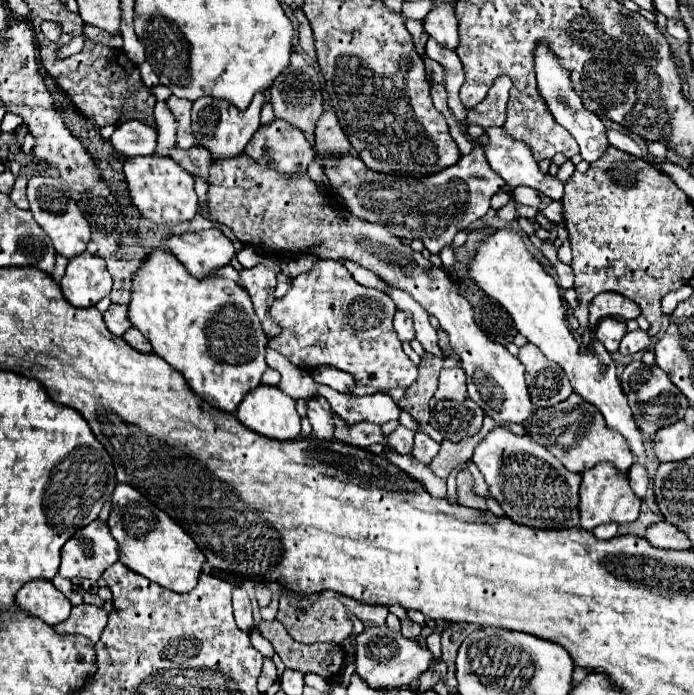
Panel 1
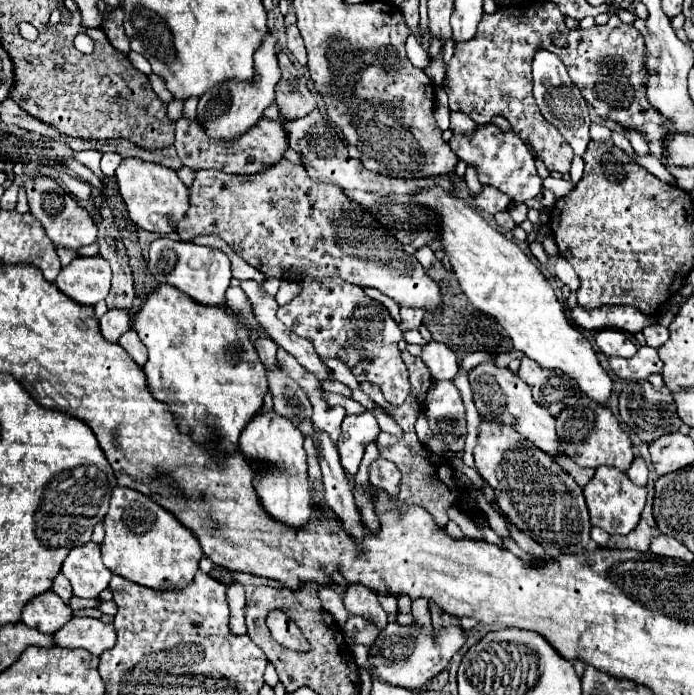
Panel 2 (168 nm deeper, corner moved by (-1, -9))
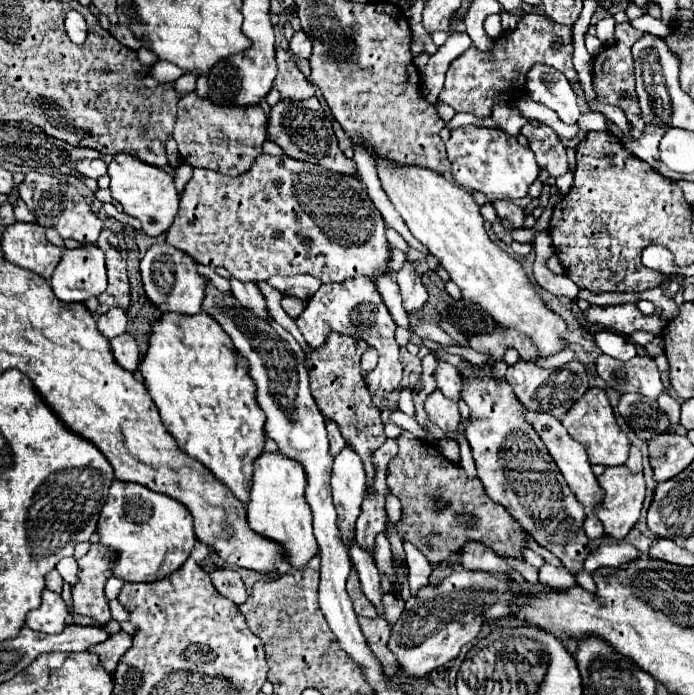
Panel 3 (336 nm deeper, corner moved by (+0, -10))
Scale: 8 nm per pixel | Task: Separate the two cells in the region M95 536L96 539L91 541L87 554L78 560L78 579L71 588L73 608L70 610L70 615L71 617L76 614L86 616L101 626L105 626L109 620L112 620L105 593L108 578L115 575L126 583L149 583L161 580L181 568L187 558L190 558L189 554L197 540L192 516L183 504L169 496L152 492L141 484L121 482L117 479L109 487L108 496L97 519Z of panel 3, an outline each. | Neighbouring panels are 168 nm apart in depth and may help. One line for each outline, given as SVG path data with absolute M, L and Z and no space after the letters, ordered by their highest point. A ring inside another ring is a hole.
M114 480L97 519L96 540L115 553L114 575L126 583L161 580L181 568L196 542L189 510L134 482Z
M96 539L91 541L87 554L78 560L78 579L71 588L73 596L71 617L76 614L86 616L101 626L112 620L105 586L108 578L114 575L114 563L116 563L114 552Z

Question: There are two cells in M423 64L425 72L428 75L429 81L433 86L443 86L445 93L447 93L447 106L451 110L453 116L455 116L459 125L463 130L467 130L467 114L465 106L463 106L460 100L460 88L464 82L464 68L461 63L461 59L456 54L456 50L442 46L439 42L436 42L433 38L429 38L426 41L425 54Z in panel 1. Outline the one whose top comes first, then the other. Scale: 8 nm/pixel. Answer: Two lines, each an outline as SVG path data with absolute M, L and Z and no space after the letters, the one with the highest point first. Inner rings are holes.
M433 38L426 41L425 56L431 58L445 70L444 90L447 93L447 106L455 116L463 130L467 130L467 114L465 106L460 100L460 88L464 82L464 68L461 59L456 54L456 50L442 46Z
M424 55L423 64L425 67L425 72L428 75L429 81L433 84L433 86L443 86L445 84L445 70L439 64L439 62L435 62L431 60L428 56Z

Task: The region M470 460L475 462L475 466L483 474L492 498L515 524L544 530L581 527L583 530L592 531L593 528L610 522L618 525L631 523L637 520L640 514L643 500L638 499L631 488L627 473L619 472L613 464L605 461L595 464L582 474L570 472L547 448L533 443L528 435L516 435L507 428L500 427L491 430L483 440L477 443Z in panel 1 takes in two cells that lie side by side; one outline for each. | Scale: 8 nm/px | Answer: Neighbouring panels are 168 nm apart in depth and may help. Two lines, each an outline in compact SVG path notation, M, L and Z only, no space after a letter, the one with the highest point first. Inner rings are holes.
M494 428L483 440L477 443L470 460L475 462L475 466L483 474L492 498L498 502L502 511L505 511L506 516L513 523L544 530L565 530L579 527L581 474L567 470L563 463L553 456L547 448L533 443L528 435L516 435L507 428Z
M603 461L603 463L595 464L595 466L585 470L581 476L579 527L592 531L593 528L601 524L615 522L615 524L620 525L637 520L643 500L638 499L635 491L631 488L627 473L619 472L617 468L613 467L613 464Z

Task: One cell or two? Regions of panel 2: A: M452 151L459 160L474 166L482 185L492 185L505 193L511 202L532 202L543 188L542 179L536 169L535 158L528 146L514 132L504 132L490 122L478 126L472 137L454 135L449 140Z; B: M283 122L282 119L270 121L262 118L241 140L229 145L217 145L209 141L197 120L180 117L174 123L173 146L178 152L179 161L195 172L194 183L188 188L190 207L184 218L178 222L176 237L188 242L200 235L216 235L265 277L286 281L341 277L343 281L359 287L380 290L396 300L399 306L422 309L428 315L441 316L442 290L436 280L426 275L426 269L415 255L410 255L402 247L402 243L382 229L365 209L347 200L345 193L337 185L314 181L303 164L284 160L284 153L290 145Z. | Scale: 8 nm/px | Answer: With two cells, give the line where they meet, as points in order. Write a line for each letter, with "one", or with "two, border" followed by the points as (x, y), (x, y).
A: one
B: two, border (283, 160), (254, 174), (226, 173), (210, 167), (194, 171)

